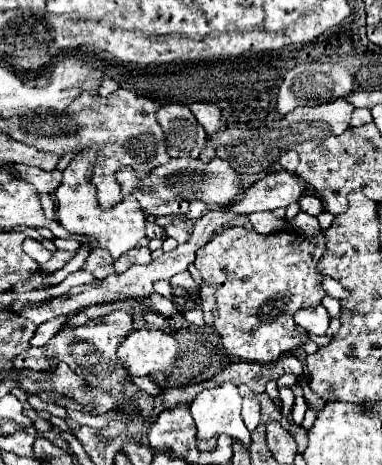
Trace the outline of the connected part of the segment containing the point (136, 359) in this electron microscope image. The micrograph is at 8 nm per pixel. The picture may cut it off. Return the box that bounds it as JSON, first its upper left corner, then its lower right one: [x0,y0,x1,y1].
[117,329,179,375]

